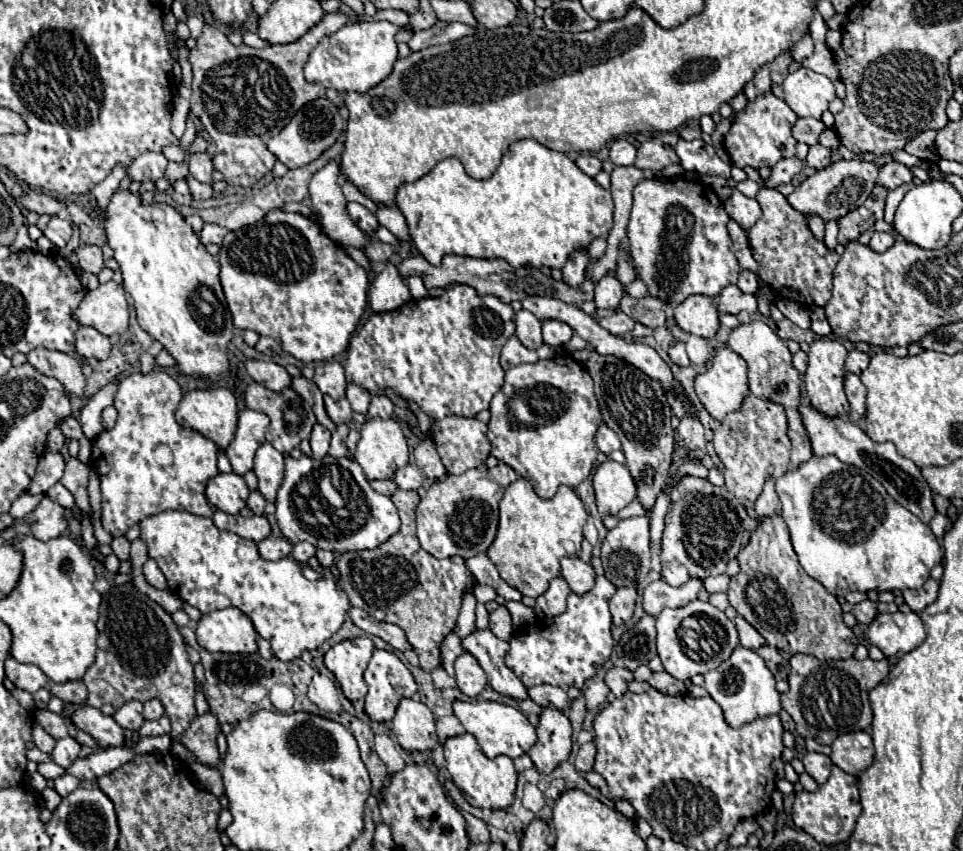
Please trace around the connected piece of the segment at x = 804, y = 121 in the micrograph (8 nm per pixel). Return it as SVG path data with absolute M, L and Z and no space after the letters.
M798 118L798 122L794 124L792 128L792 134L798 142L804 142L808 146L816 144L818 142L818 136L826 130L824 122L822 120L816 120L816 118Z

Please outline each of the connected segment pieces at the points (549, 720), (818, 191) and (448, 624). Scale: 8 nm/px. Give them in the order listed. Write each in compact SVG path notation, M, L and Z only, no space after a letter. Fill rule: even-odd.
M544 708L536 734L538 740L530 748L528 756L540 772L550 774L560 762L568 758L572 750L572 724L560 710Z
M838 160L838 162L830 164L828 168L816 172L814 176L806 178L786 200L792 208L796 208L806 218L820 216L824 222L840 220L852 208L856 208L858 204L864 204L864 200L870 196L870 192L874 188L876 176L878 176L878 166L874 162Z
M396 488L392 502L402 520L400 530L374 550L344 552L336 566L350 604L366 610L376 620L404 628L420 658L420 666L432 672L440 666L440 644L454 630L462 598L468 588L474 588L476 578L460 556L438 560L422 550L414 534L414 514L420 502L418 492Z

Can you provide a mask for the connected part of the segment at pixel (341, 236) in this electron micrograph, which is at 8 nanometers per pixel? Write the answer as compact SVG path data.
M332 160L322 170L314 174L310 180L310 198L314 212L320 214L322 230L342 244L344 248L366 248L370 244L370 236L362 232L346 212L346 198L338 184L340 166Z

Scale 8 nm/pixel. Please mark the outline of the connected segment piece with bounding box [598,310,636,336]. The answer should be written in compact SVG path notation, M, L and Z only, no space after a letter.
M616 312L616 314L612 314L612 316L608 316L608 318L602 318L602 320L598 320L598 324L602 326L602 328L606 328L610 334L616 334L616 336L626 336L628 332L632 332L632 328L634 328L634 320L630 318L630 316L626 316L624 312Z

